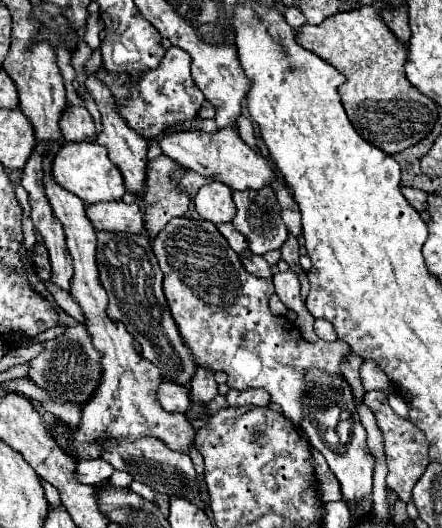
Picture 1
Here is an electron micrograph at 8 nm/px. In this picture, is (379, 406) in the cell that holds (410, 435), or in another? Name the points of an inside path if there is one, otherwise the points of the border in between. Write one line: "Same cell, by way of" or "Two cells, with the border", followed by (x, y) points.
Same cell, by way of (410, 434)

